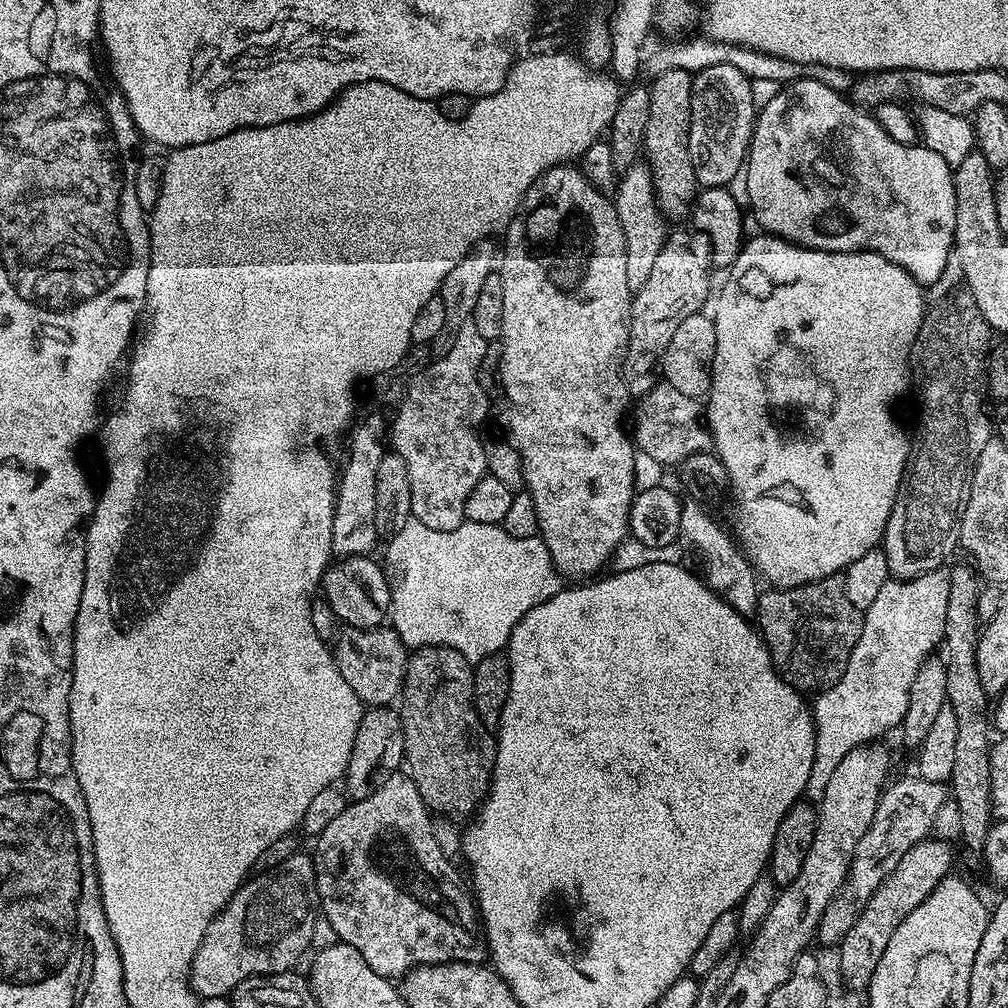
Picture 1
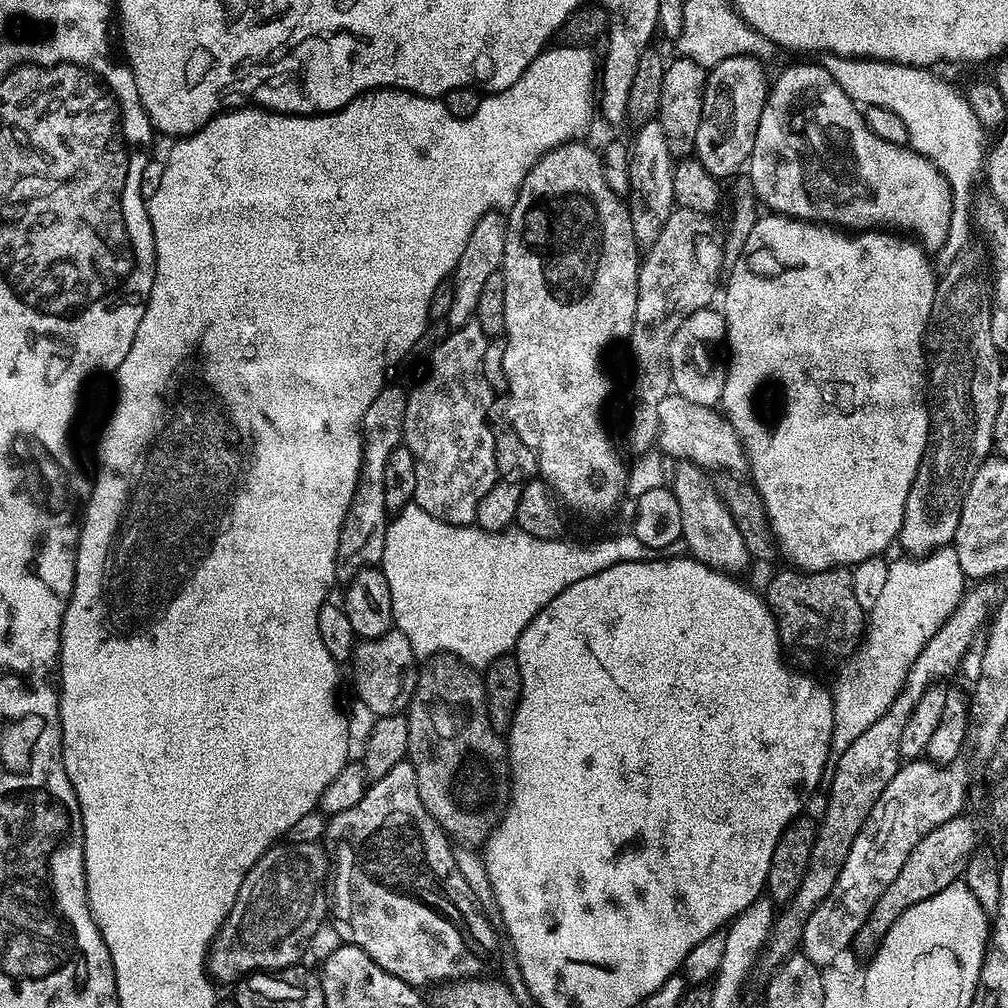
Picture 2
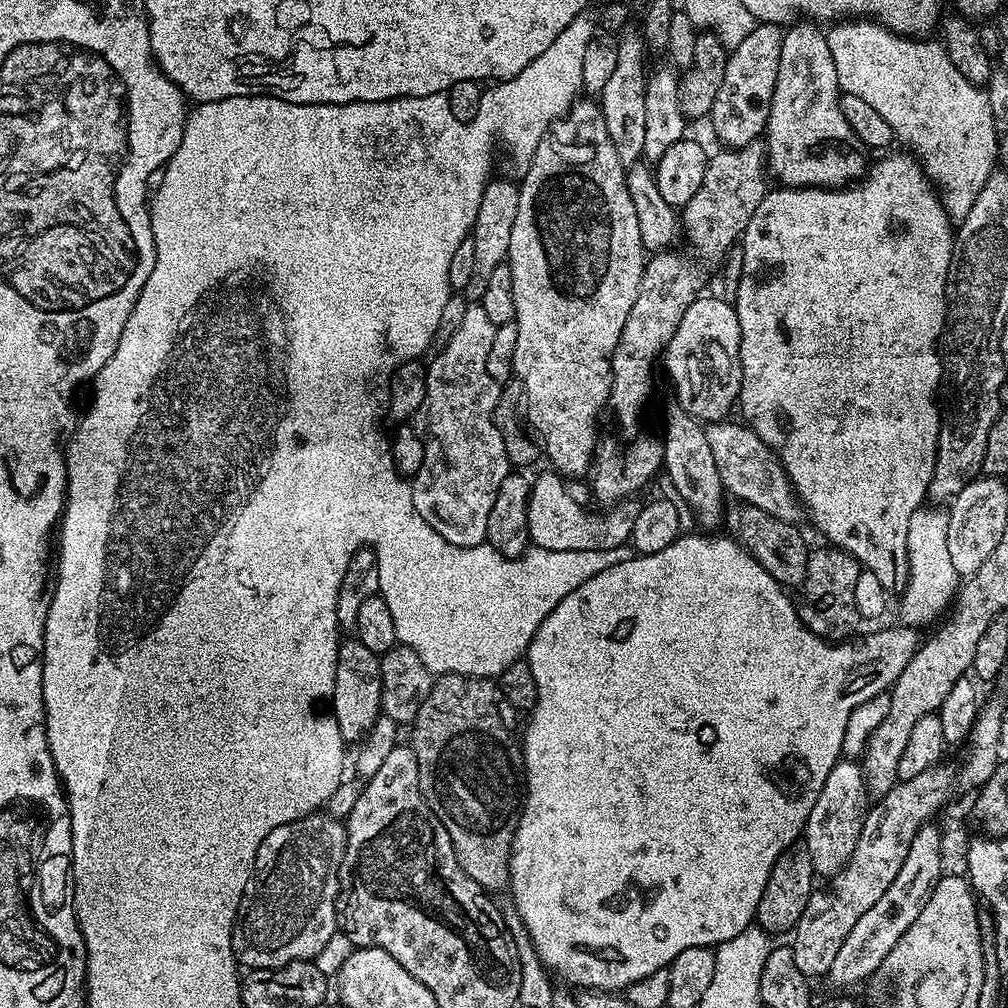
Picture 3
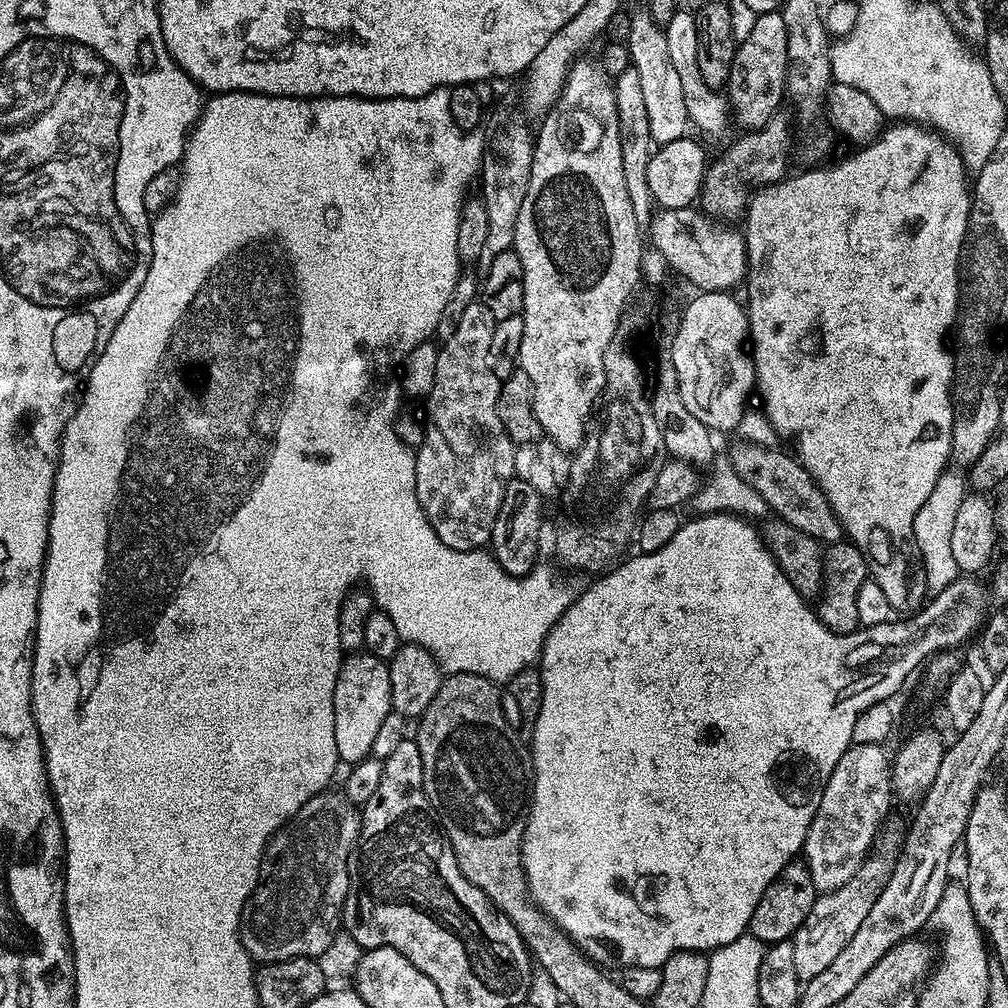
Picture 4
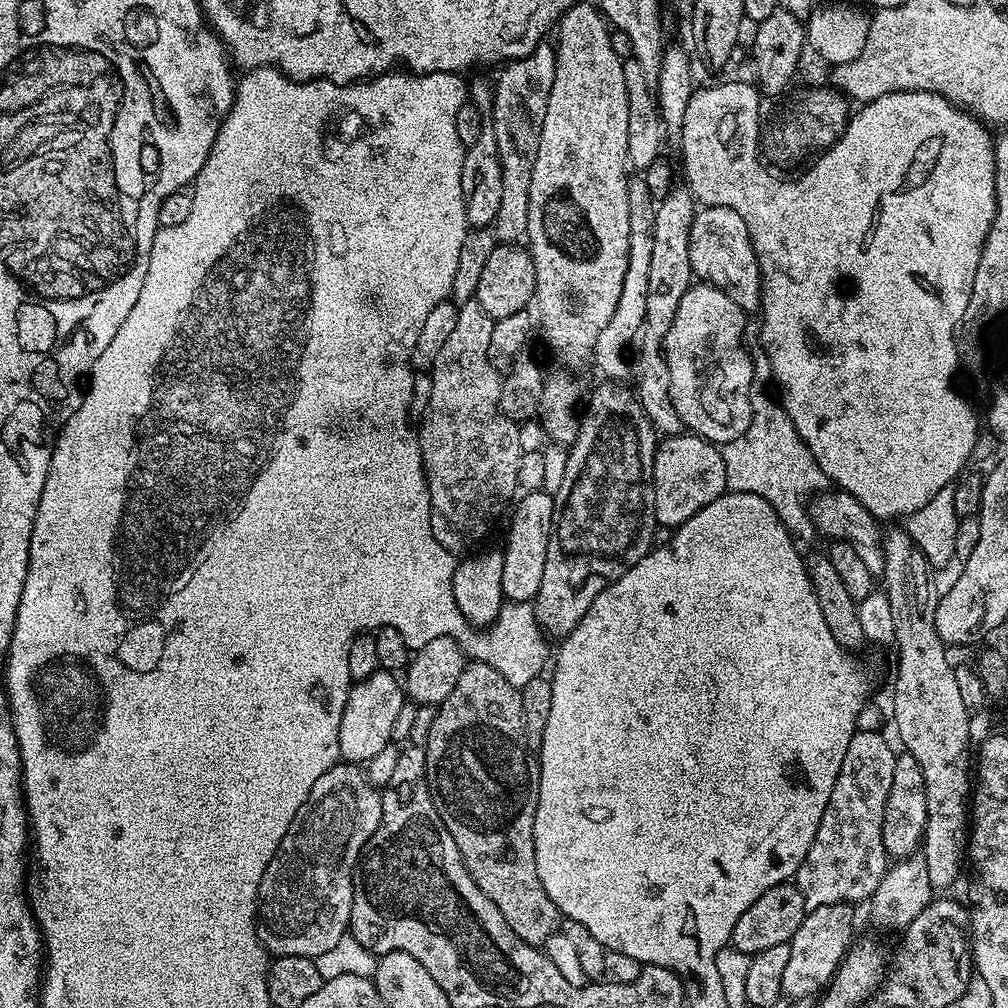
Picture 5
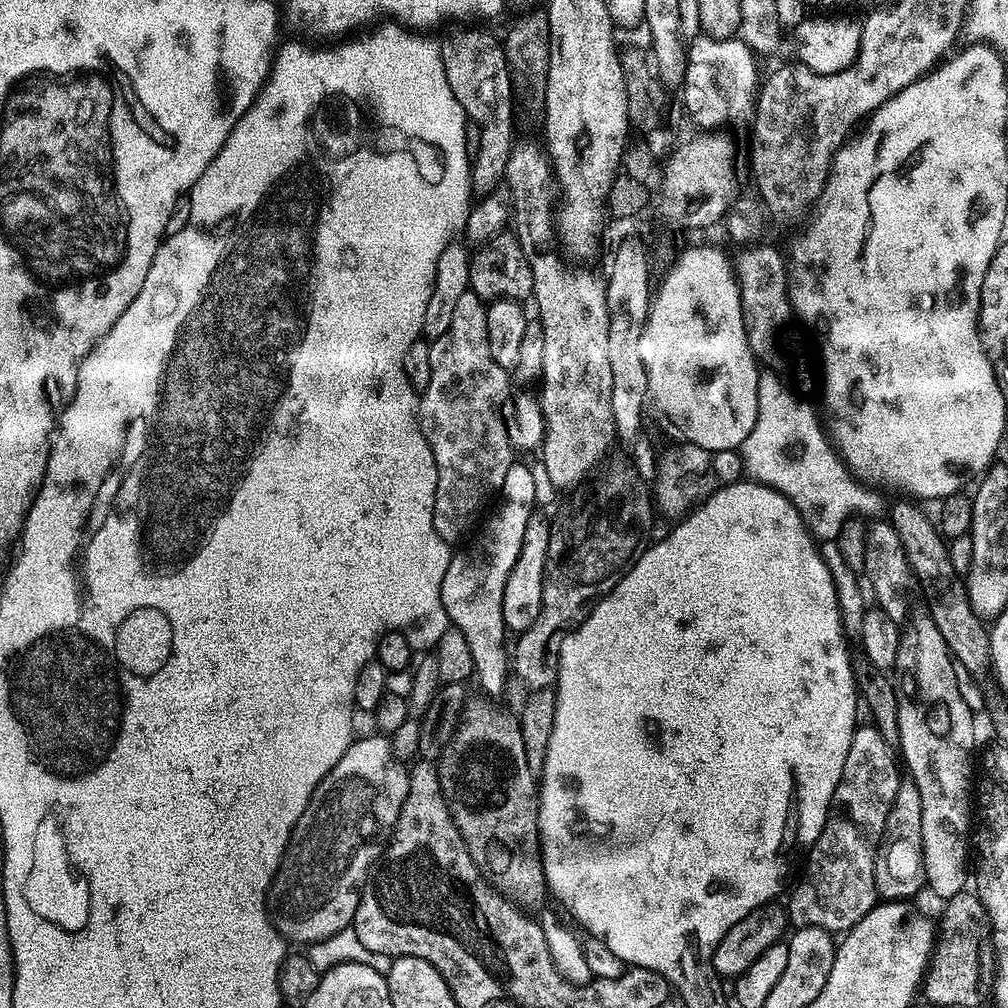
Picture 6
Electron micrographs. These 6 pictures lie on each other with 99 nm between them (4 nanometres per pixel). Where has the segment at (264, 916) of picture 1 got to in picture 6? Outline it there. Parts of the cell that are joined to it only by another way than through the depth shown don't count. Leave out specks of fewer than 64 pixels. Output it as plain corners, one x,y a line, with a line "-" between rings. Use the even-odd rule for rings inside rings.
384,734
375,735
364,736
361,740
360,737
353,739
352,744
346,750
346,754
342,754
342,758
338,758
334,770
330,770
330,774
326,774
326,778
320,780
320,784
314,790
314,794
302,814
302,818
298,818
296,825
292,827
292,841
288,843
288,849
284,851
284,857
278,866
276,876
268,888
268,899
266,901
268,905
268,916
272,920
272,925
279,930
285,941
292,943
293,940
296,944
309,946
318,943
320,940
328,939
351,925
354,914
358,910
360,889
363,888
370,869
375,865
378,857
381,855
392,828
398,822
398,814
402,810
402,802
406,802
406,794
408,793
408,772
405,765
403,763
397,763
392,756
391,739

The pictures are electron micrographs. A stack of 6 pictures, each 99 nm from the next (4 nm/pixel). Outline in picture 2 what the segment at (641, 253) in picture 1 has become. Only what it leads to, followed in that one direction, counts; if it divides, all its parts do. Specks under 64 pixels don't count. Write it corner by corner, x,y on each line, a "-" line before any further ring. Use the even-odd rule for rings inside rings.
659,119
645,120
639,125
636,132
636,141
631,141
630,155
630,182
632,192
637,196
636,201
631,201
632,225
634,238
641,245
647,246
654,243
662,226
666,226
666,218
670,218
676,203
674,196
674,178
672,177
674,165
674,148
669,144
664,128

